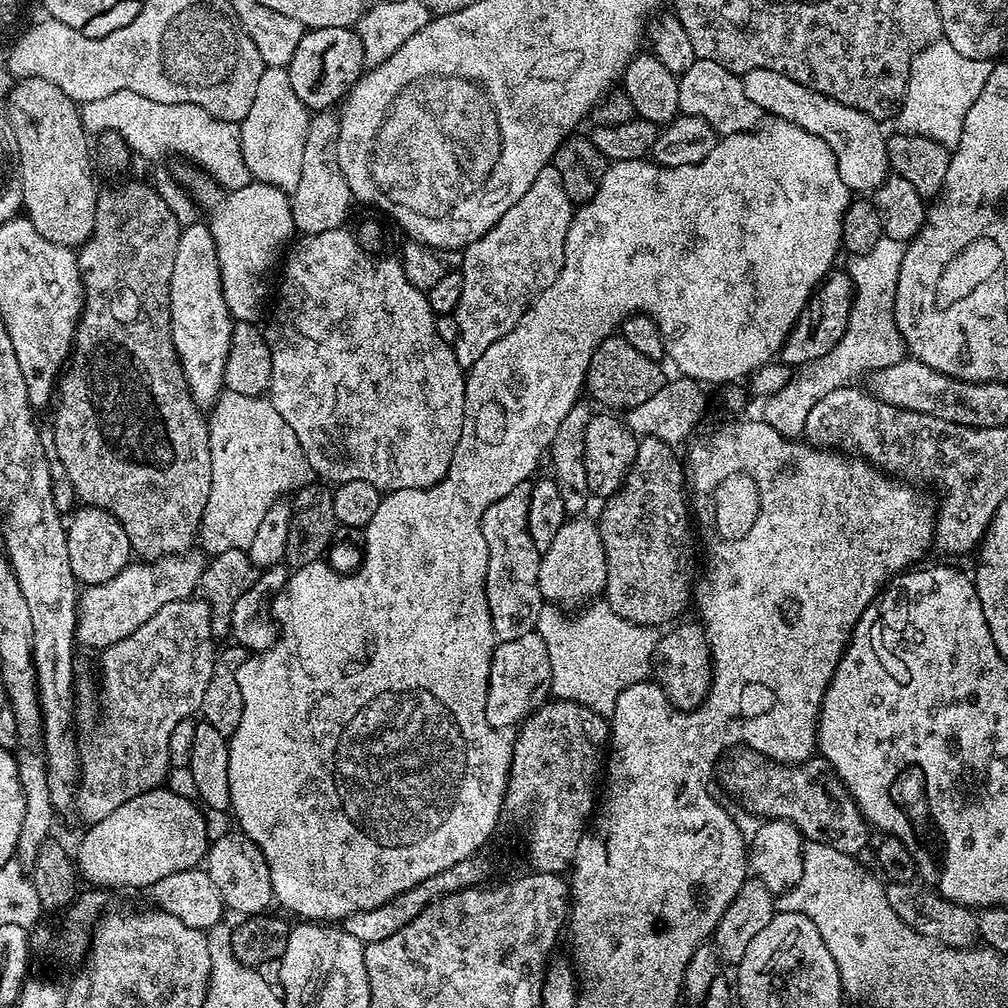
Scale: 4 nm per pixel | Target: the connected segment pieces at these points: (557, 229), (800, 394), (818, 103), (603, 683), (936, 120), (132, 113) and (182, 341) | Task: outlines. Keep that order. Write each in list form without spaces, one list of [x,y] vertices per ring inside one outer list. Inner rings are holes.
[[[551,166],[546,167],[538,174],[538,178],[534,178],[534,182],[530,182],[530,190],[526,190],[526,194],[522,194],[522,198],[518,198],[518,202],[514,202],[514,206],[510,206],[510,210],[506,210],[506,214],[502,214],[502,218],[499,222],[496,223],[481,240],[469,244],[467,248],[463,249],[462,259],[458,269],[462,274],[462,298],[458,298],[458,306],[454,313],[458,322],[458,330],[460,331],[460,336],[454,341],[454,347],[461,368],[465,370],[472,368],[474,362],[478,362],[478,358],[482,358],[482,354],[486,354],[486,350],[490,346],[494,346],[494,342],[498,342],[498,338],[502,338],[502,334],[510,334],[510,330],[514,330],[518,318],[522,318],[522,314],[531,306],[537,294],[539,294],[539,292],[545,292],[554,282],[554,278],[558,278],[558,274],[564,265],[566,230],[572,221],[573,211],[574,205],[572,199],[568,197],[566,190],[562,190],[562,177],[558,175],[558,170]]]
[[[883,235],[878,242],[874,242],[872,249],[866,250],[866,254],[858,254],[849,259],[849,264],[846,264],[846,271],[848,277],[852,279],[854,291],[850,322],[846,326],[846,334],[842,334],[842,342],[838,342],[838,346],[834,346],[834,350],[830,350],[830,354],[826,354],[821,360],[807,365],[801,371],[804,373],[801,376],[799,373],[786,386],[782,386],[782,390],[778,390],[778,394],[769,396],[763,401],[762,419],[770,426],[774,426],[774,430],[778,430],[778,434],[782,434],[788,440],[800,440],[804,435],[806,418],[810,415],[810,409],[821,398],[826,398],[826,394],[830,394],[830,390],[845,387],[849,382],[855,381],[852,380],[855,376],[876,372],[886,366],[894,366],[899,360],[905,359],[906,345],[896,321],[896,287],[898,286],[898,274],[902,270],[905,247],[905,241],[895,240]]]
[[[750,70],[743,73],[746,98],[760,108],[761,113],[769,117],[794,122],[810,134],[822,138],[826,146],[836,155],[838,174],[842,182],[856,194],[875,193],[876,187],[890,174],[888,155],[886,154],[886,132],[883,132],[881,121],[862,110],[842,106],[834,98],[826,98],[798,82],[778,74],[778,70]]]
[[[592,602],[580,611],[565,614],[557,605],[545,603],[538,614],[535,632],[546,642],[550,654],[552,696],[557,700],[578,702],[608,718],[622,690],[649,679],[648,671],[651,668],[653,671],[661,633],[618,618],[607,602]]]
[[[946,39],[927,44],[912,59],[904,99],[894,116],[895,127],[911,136],[934,138],[934,142],[946,145],[949,150],[957,147],[966,122],[966,110],[970,110],[974,98],[982,94],[982,86],[986,86],[986,78],[990,78],[993,67],[991,60],[975,60],[966,58],[966,54],[958,54]]]
[[[118,90],[114,94],[106,94],[106,98],[94,98],[94,102],[83,104],[80,117],[85,132],[111,132],[121,136],[135,155],[137,152],[148,160],[160,160],[167,152],[177,152],[193,160],[202,171],[209,172],[221,184],[217,184],[221,189],[241,188],[252,180],[242,158],[239,124],[216,120],[202,110],[202,106],[150,102],[150,98],[142,98],[142,94]]]
[[[197,222],[183,225],[178,238],[178,250],[174,254],[174,270],[170,274],[170,322],[174,350],[180,359],[188,389],[192,391],[192,401],[201,406],[212,406],[224,388],[226,354],[232,349],[232,325],[234,323],[226,298],[222,298],[220,263],[214,240],[207,223]]]

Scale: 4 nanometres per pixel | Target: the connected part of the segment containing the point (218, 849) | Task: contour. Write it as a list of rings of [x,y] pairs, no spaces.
[[[230,830],[225,836],[211,841],[208,846],[206,868],[208,864],[207,883],[222,898],[225,909],[229,913],[237,912],[237,917],[259,916],[273,907],[272,882],[270,880],[270,866],[266,866],[266,858],[262,850],[258,850],[256,843],[246,833]]]

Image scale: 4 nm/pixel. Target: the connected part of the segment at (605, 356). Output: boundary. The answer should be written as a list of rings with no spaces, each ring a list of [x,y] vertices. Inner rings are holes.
[[[618,334],[607,336],[605,340],[596,347],[594,354],[590,358],[590,366],[588,367],[588,378],[586,381],[587,395],[592,395],[591,399],[597,405],[601,404],[604,410],[627,410],[634,406],[642,406],[642,402],[648,401],[653,394],[658,394],[658,390],[662,390],[662,386],[666,382],[666,375],[662,369],[661,361],[645,358],[639,350],[634,350],[634,346],[630,346],[630,342],[626,342]]]

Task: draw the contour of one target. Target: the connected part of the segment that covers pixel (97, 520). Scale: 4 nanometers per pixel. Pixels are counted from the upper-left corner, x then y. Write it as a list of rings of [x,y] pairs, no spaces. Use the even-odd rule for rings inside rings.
[[[77,507],[72,521],[66,524],[68,541],[66,550],[70,550],[70,570],[74,570],[77,581],[81,585],[110,582],[129,564],[133,563],[134,553],[130,546],[130,538],[126,538],[126,530],[122,530],[122,522],[114,518],[104,508]]]

